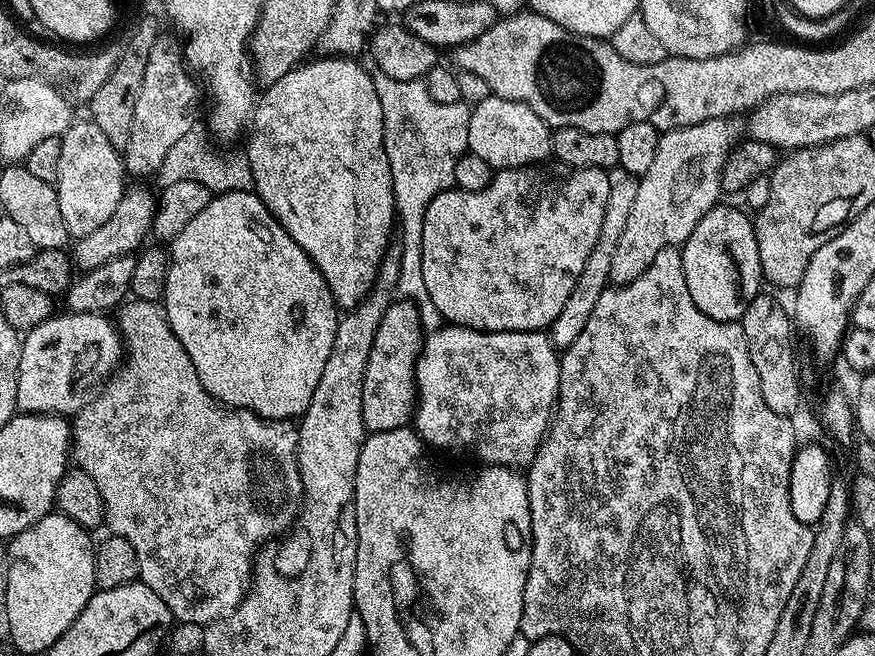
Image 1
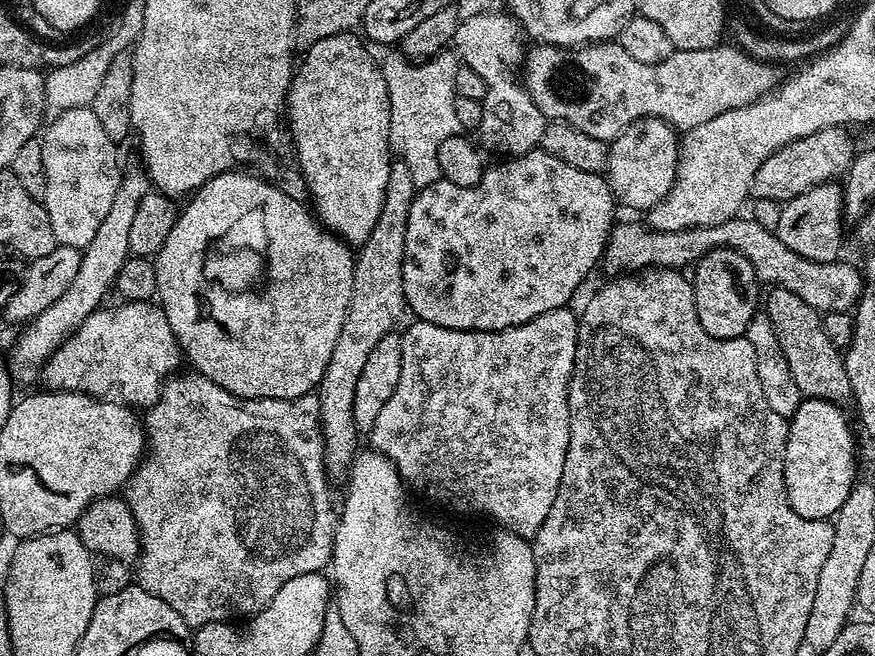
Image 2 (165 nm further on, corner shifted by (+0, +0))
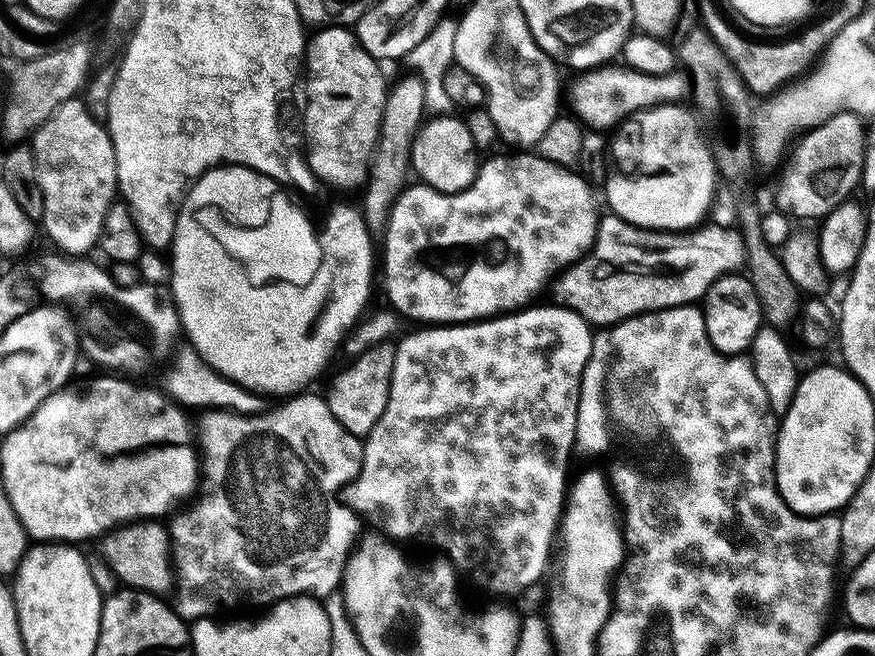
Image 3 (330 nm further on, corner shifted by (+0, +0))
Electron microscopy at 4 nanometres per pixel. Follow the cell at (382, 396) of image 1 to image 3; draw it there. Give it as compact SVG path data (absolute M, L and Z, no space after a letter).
M395 343L379 344L362 355L349 359L348 365L333 378L332 385L326 391L330 414L334 414L334 418L338 418L338 422L350 430L350 434L367 438L370 430L374 430L378 418L382 418L382 410L386 410L386 402L390 398L395 357Z

